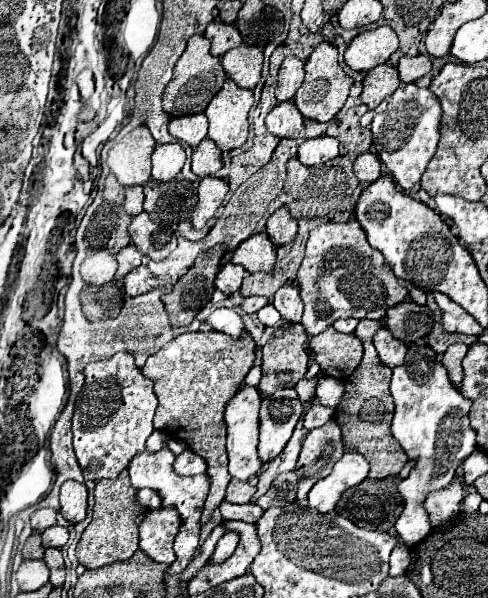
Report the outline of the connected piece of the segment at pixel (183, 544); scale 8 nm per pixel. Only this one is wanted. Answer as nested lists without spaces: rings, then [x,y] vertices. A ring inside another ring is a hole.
[[[162,447],[160,451],[156,453],[150,453],[150,451],[142,451],[140,455],[134,455],[134,459],[130,461],[128,465],[128,473],[130,473],[130,479],[132,479],[132,485],[142,489],[142,487],[152,487],[160,493],[162,497],[162,507],[166,505],[176,505],[180,517],[182,517],[182,529],[180,533],[176,535],[176,541],[174,541],[174,551],[176,551],[176,561],[170,565],[170,571],[176,575],[176,573],[182,573],[190,559],[194,557],[196,549],[198,549],[198,537],[200,537],[200,515],[202,515],[202,507],[204,507],[204,501],[206,501],[206,495],[208,495],[208,487],[210,487],[210,481],[208,481],[208,475],[194,475],[194,477],[180,477],[174,473],[172,469],[172,463],[174,463],[174,453],[168,449],[168,447]]]

